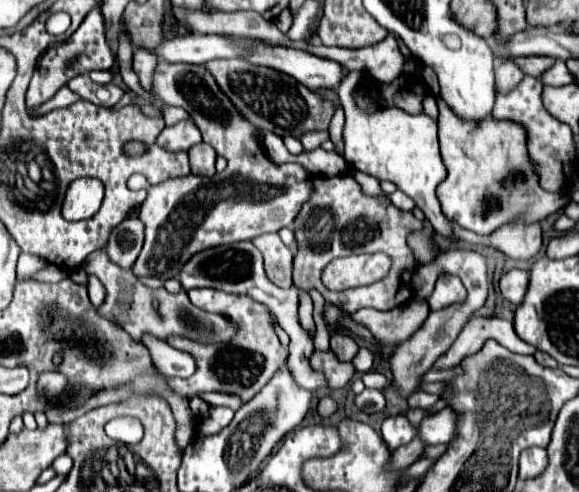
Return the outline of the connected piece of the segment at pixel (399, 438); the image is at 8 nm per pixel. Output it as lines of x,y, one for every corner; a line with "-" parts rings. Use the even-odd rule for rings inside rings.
404,415
388,417
382,423
382,437
390,449
398,449
400,445
406,445
408,441
412,441
414,435
416,433
412,431
412,425
408,423
408,419

